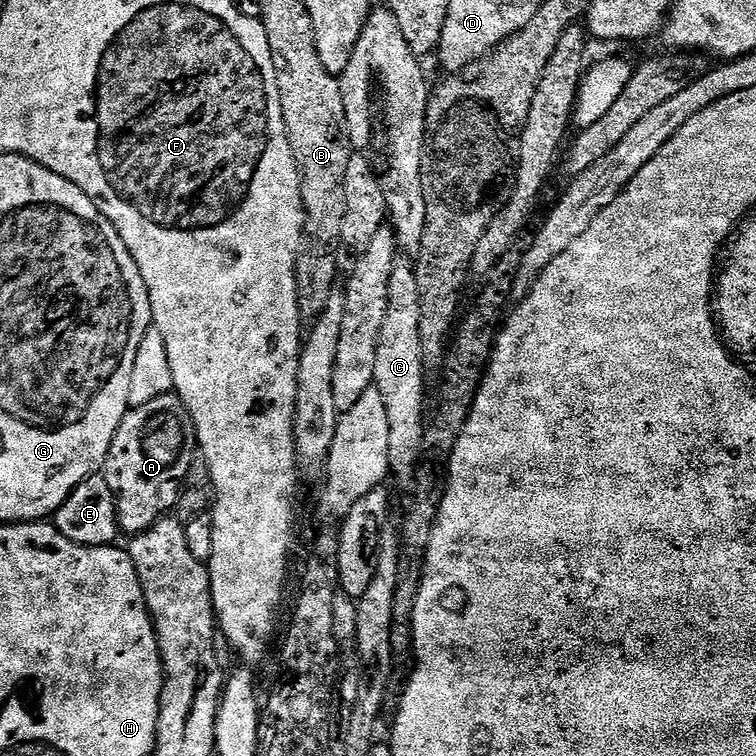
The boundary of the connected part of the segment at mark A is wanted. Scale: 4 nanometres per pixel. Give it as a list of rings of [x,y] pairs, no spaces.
[[[175,391],[153,398],[146,406],[129,408],[102,465],[103,478],[114,494],[121,533],[136,536],[175,509],[186,470],[190,470],[190,462],[197,454],[196,428]]]

